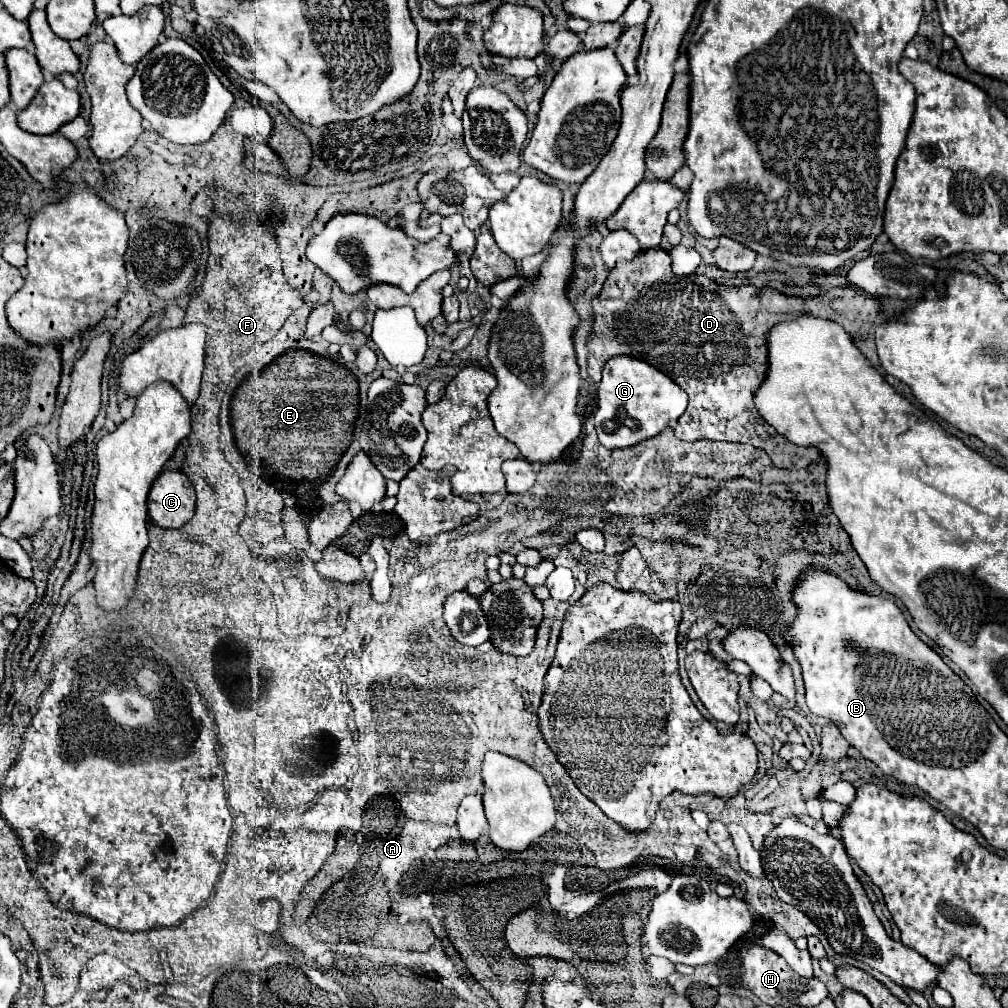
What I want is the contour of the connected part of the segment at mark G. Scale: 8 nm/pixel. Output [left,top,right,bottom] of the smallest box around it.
[595,356,687,448]

